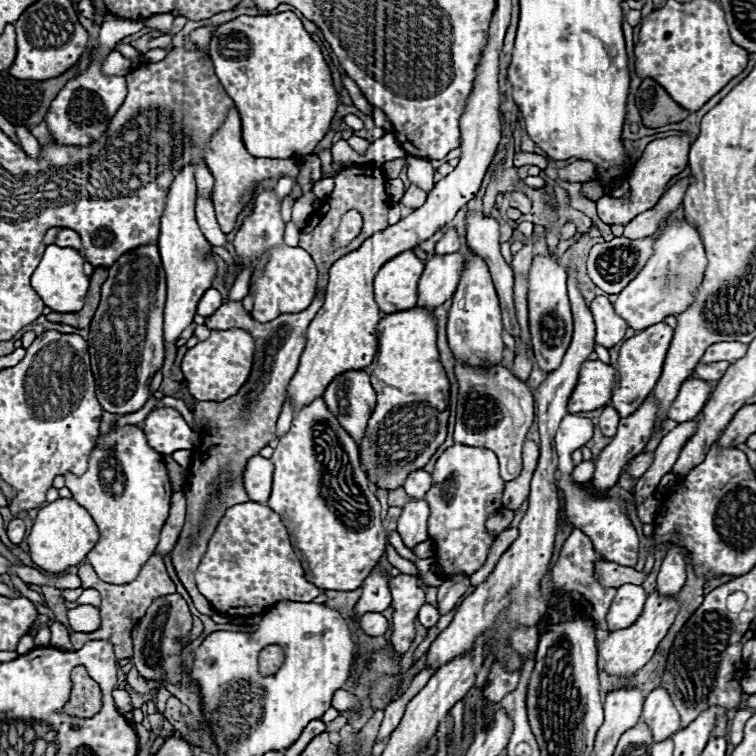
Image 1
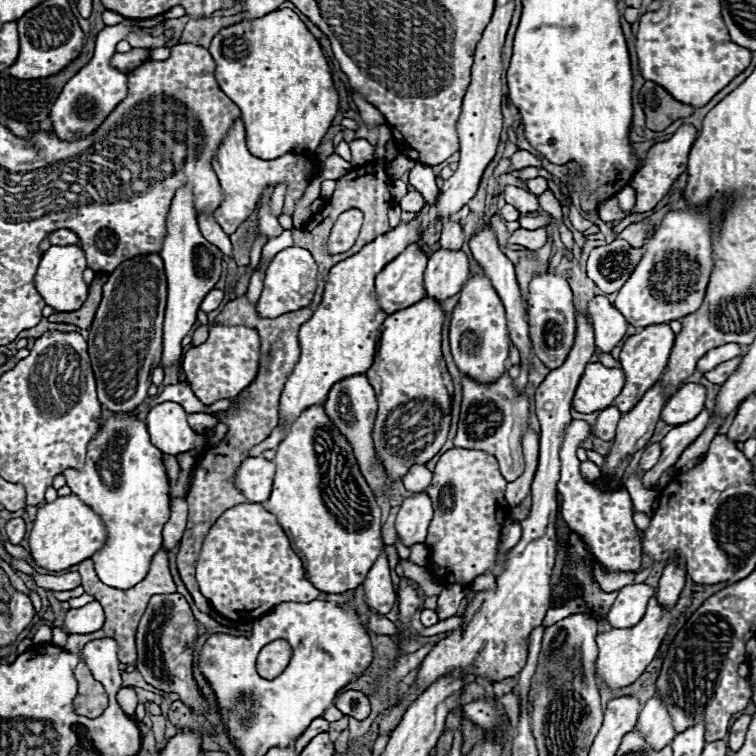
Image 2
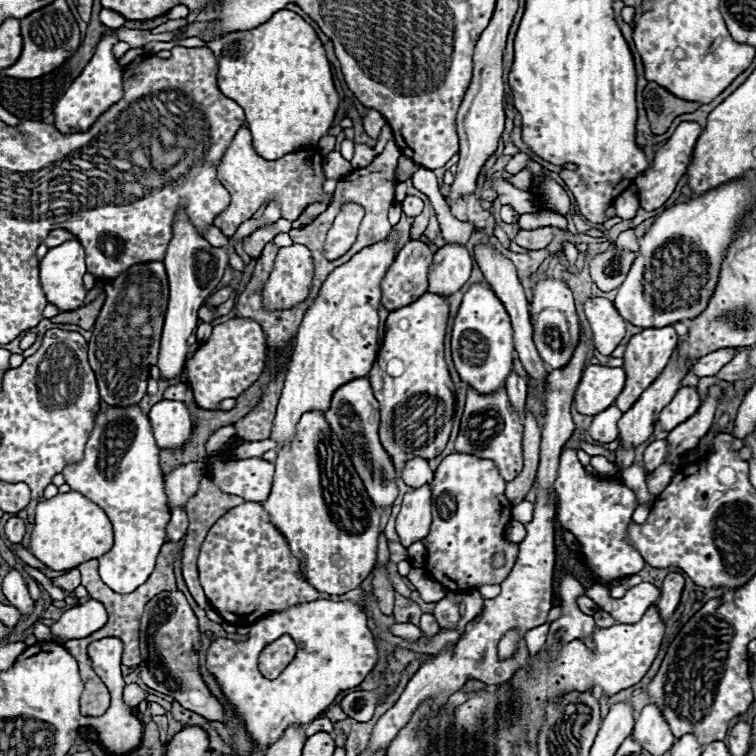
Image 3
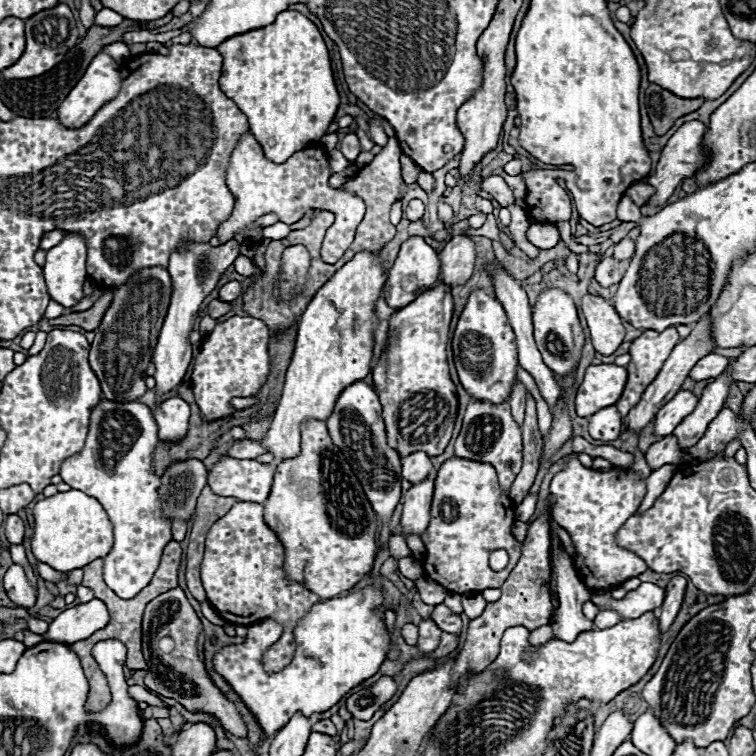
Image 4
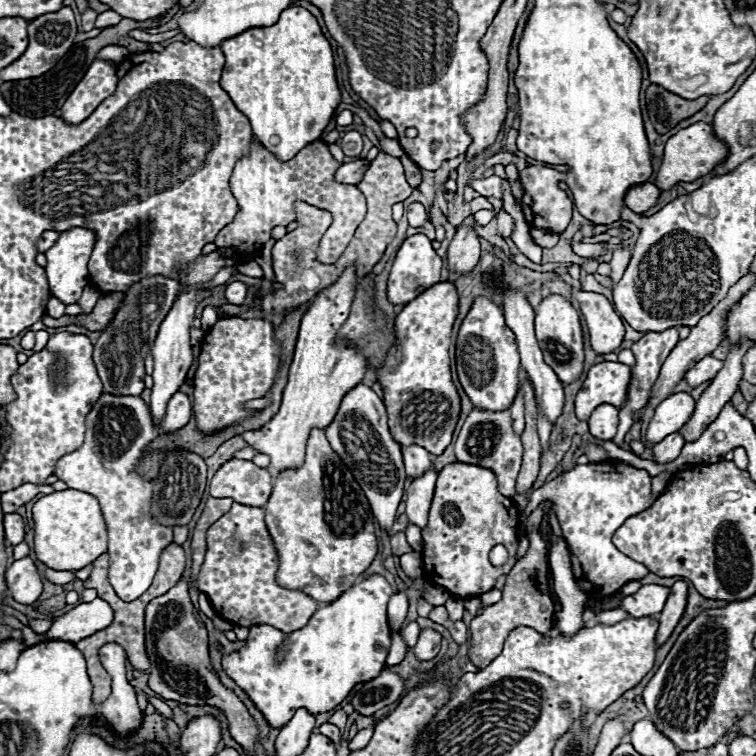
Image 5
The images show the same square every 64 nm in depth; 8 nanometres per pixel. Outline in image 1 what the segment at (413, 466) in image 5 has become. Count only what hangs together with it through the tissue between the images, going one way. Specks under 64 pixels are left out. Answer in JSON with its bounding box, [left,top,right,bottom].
[404,470,432,500]

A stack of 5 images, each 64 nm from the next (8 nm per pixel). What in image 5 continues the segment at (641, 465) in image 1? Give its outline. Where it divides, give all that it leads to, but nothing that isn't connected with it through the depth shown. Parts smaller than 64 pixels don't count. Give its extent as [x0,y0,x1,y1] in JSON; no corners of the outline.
[652,434,684,464]

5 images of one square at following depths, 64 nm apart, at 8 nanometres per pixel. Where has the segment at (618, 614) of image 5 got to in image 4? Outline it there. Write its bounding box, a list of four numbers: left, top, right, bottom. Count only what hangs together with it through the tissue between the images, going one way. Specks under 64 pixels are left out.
[594,610,622,628]

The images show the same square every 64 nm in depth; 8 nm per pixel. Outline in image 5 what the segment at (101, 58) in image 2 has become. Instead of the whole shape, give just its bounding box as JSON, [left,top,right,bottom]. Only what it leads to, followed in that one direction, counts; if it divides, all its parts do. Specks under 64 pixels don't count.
[62,60,116,124]

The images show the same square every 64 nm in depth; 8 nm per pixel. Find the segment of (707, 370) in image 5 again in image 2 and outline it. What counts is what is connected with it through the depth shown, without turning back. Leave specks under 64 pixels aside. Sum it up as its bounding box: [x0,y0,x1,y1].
[696,344,746,372]

